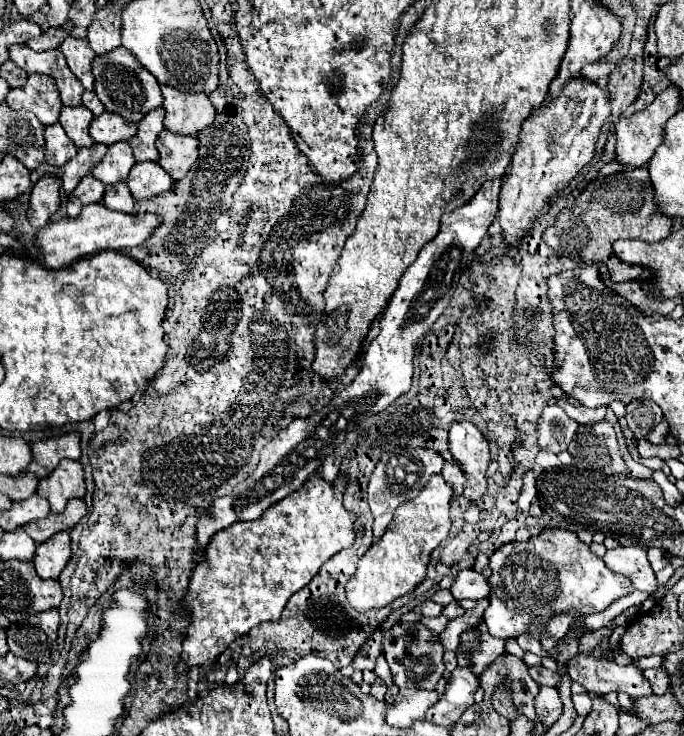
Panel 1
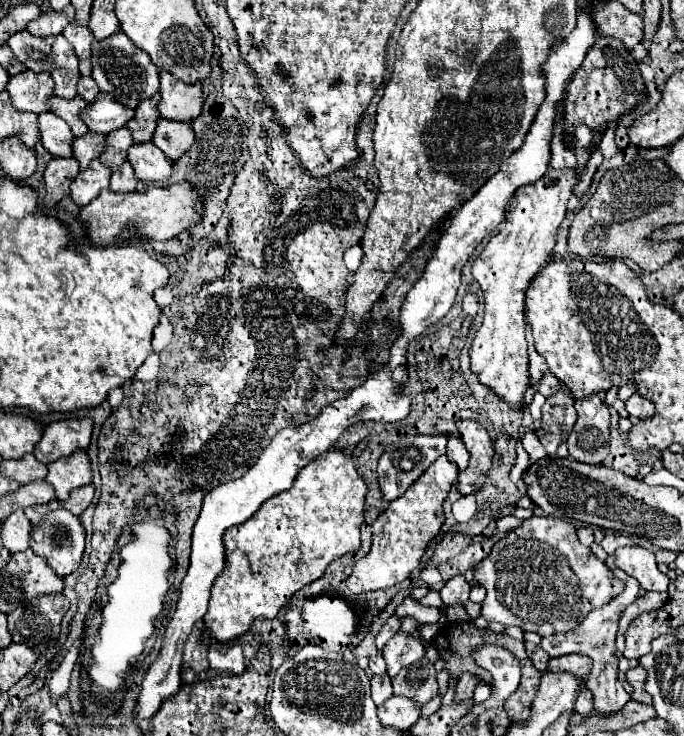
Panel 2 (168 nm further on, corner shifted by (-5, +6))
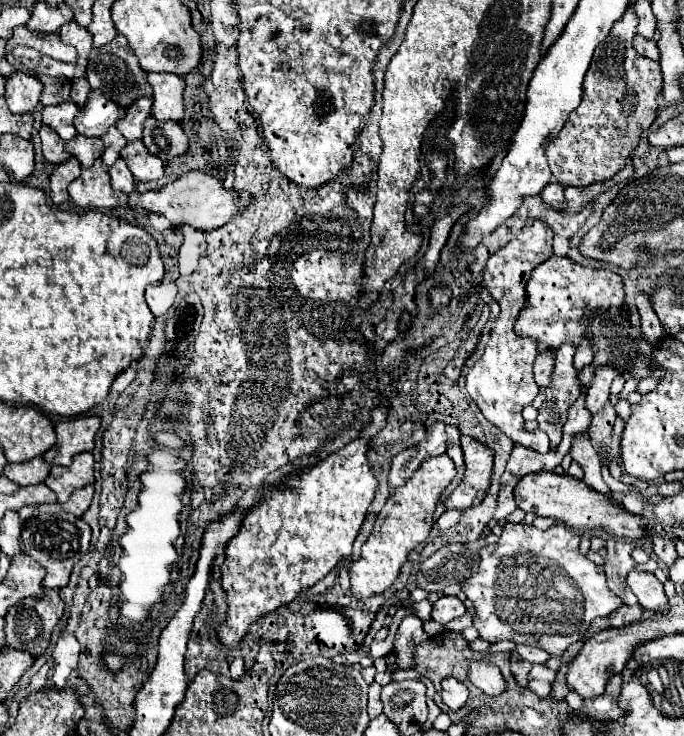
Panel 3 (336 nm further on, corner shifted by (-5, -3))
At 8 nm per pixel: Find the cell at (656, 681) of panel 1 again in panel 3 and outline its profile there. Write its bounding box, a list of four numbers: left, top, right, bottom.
[578,675,622,719]

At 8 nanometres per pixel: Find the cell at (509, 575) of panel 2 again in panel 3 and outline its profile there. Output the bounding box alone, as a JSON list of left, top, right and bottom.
[462,523,622,657]

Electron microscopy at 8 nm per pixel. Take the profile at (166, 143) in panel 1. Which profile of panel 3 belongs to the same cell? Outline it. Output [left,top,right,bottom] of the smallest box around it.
[142,117,188,161]

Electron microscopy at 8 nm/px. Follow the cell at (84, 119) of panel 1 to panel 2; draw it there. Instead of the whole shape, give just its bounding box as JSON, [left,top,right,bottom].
[50,98,88,136]

